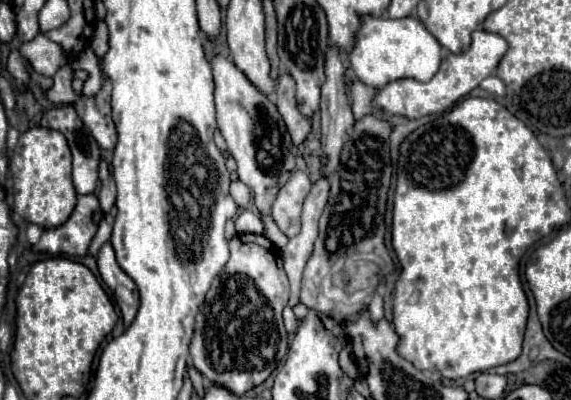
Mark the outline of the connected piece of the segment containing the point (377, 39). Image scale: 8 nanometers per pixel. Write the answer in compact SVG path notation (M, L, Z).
M361 17L361 29L357 33L357 43L349 55L349 63L353 73L359 81L371 87L385 87L389 81L395 79L417 79L429 81L433 73L437 73L441 65L441 45L439 41L427 31L427 27L413 17L393 19L393 17Z

